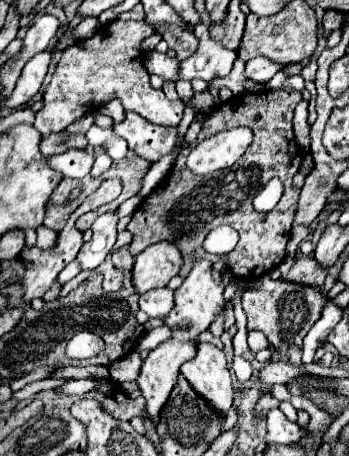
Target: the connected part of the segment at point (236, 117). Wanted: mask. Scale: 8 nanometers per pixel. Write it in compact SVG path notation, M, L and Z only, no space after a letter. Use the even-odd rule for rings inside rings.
M283 87L277 91L241 93L221 105L215 105L213 113L205 121L197 139L203 141L205 137L213 137L219 131L237 125L247 125L253 129L255 135L253 143L247 147L245 155L233 167L203 177L193 175L185 167L187 153L193 149L193 145L183 149L169 175L161 181L163 187L159 187L147 199L143 199L143 203L131 217L131 223L127 225L127 229L133 233L133 243L129 245L131 255L141 253L145 247L157 241L175 243L183 257L183 267L179 271L179 277L183 279L189 275L193 263L199 259L207 259L211 263L223 261L235 277L249 281L259 279L271 269L279 267L279 263L285 259L287 233L293 227L299 199L299 191L291 185L291 179L299 171L303 161L303 155L295 143L291 127L293 109L299 101L301 101L299 91ZM273 177L285 179L285 193L273 211L259 213L253 209L253 199L263 189L263 185ZM219 225L231 225L233 229L239 231L239 243L227 255L211 255L203 249L205 235Z

